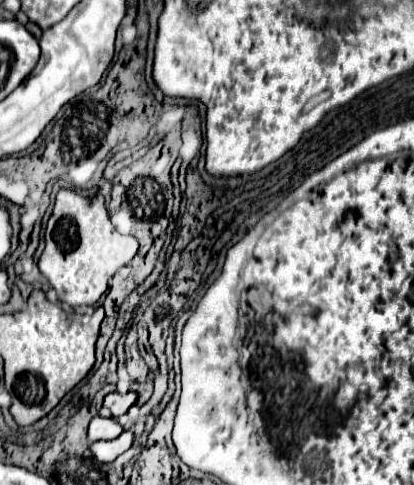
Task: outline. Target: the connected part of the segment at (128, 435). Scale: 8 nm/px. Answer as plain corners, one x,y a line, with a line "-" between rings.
125,430
119,438
109,442
93,442
89,448
93,458
97,458
97,462
113,462
131,448
131,442
133,442
133,432

